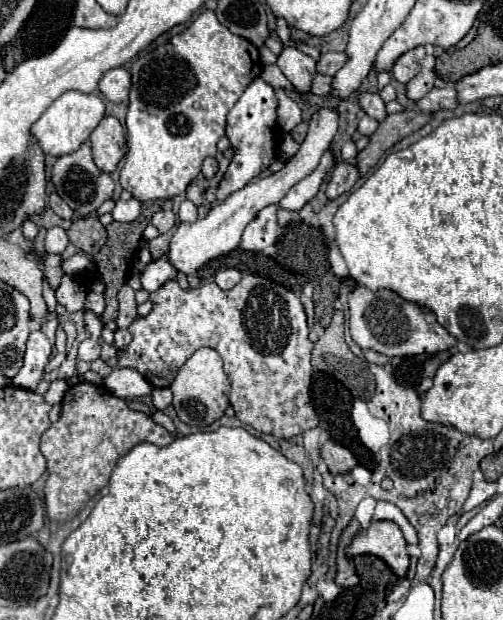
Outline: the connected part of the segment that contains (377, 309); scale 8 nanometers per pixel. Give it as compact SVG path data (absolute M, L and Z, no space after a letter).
M356 286L348 298L350 306L350 336L360 348L372 348L386 356L418 356L418 354L436 354L452 350L458 340L448 334L436 322L432 312L420 310L416 304L406 302L392 290L372 292L366 286Z

